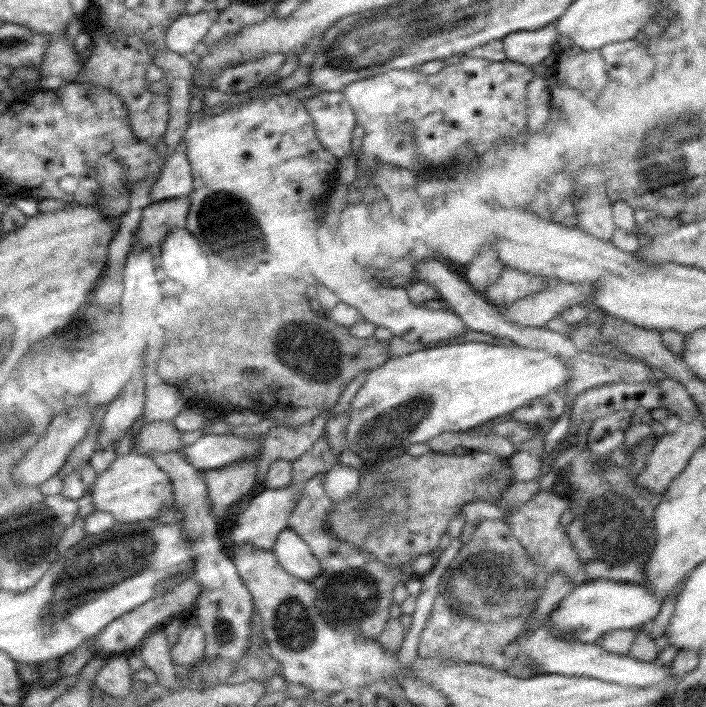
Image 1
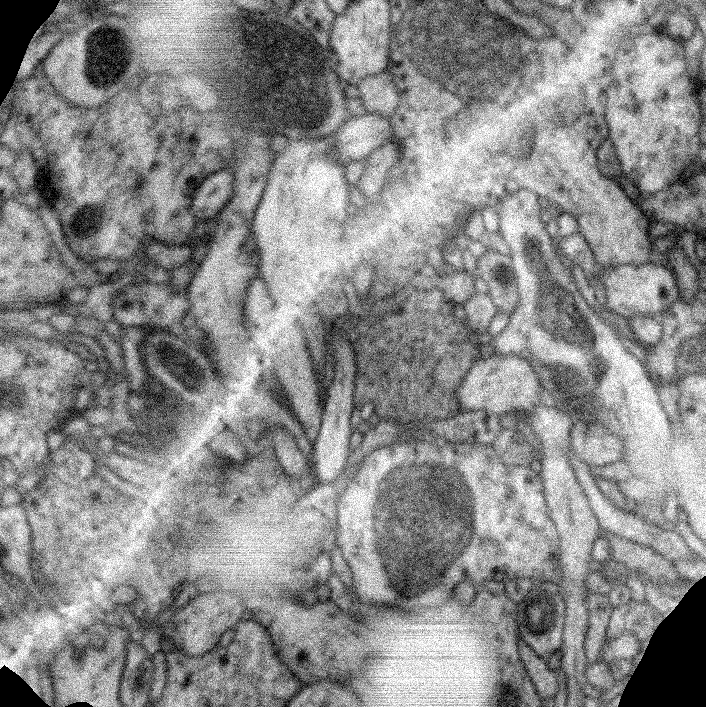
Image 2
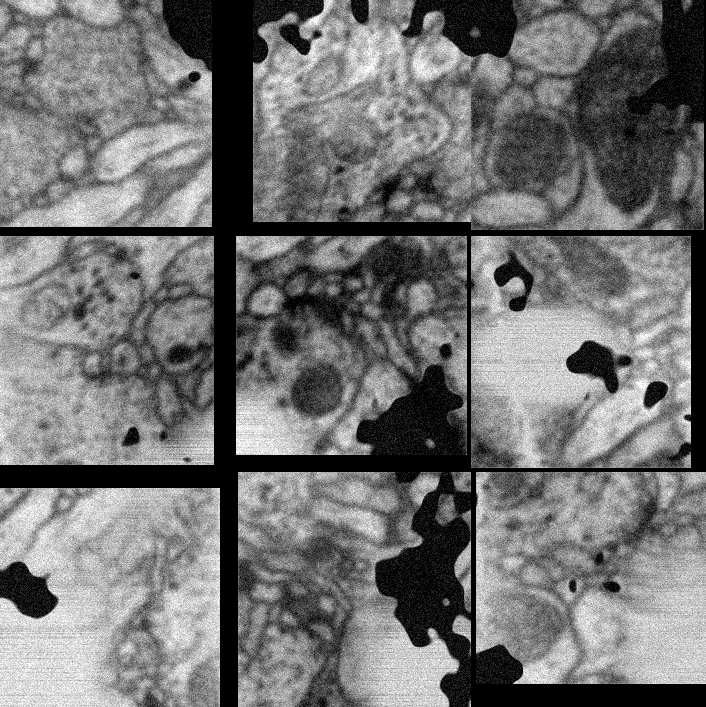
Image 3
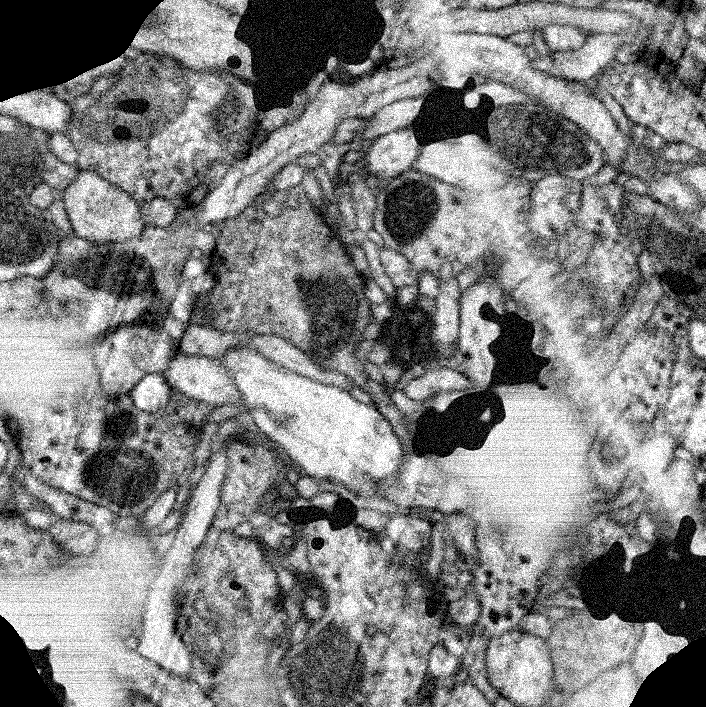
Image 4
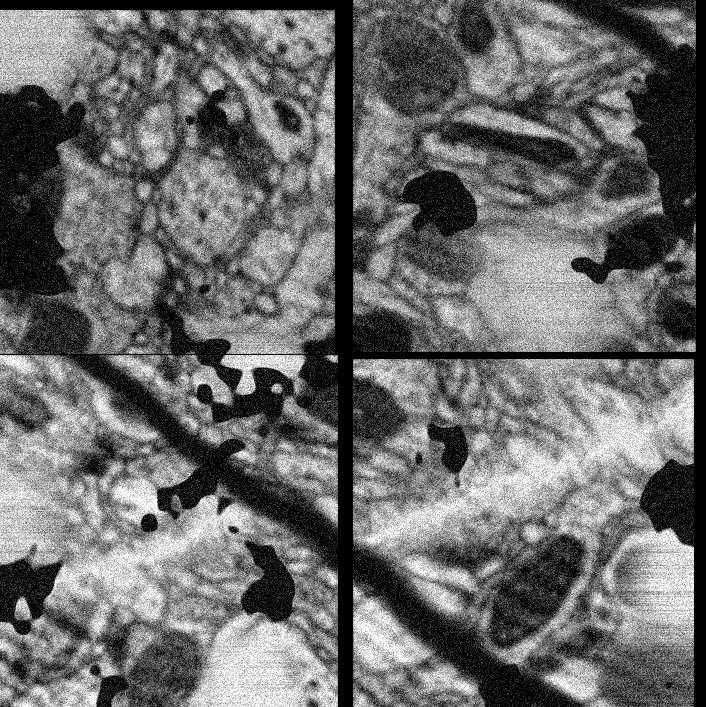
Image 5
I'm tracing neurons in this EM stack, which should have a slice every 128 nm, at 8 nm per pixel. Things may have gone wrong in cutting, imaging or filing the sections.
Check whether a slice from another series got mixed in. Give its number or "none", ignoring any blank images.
5

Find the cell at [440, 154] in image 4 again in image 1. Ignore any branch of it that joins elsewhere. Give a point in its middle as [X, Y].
[160, 218]

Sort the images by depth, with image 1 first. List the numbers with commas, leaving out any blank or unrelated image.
1, 4, 3, 2

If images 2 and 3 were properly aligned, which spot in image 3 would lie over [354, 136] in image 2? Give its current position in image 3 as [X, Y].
[643, 7]

